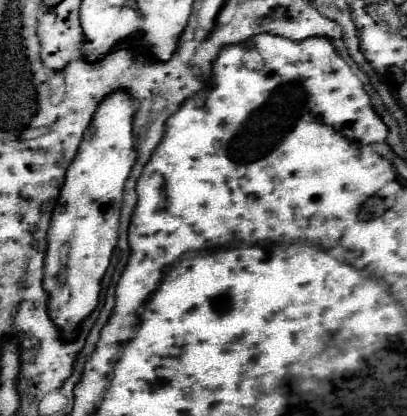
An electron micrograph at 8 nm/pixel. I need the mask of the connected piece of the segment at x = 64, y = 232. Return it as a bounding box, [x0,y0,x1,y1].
[44,89,136,337]

